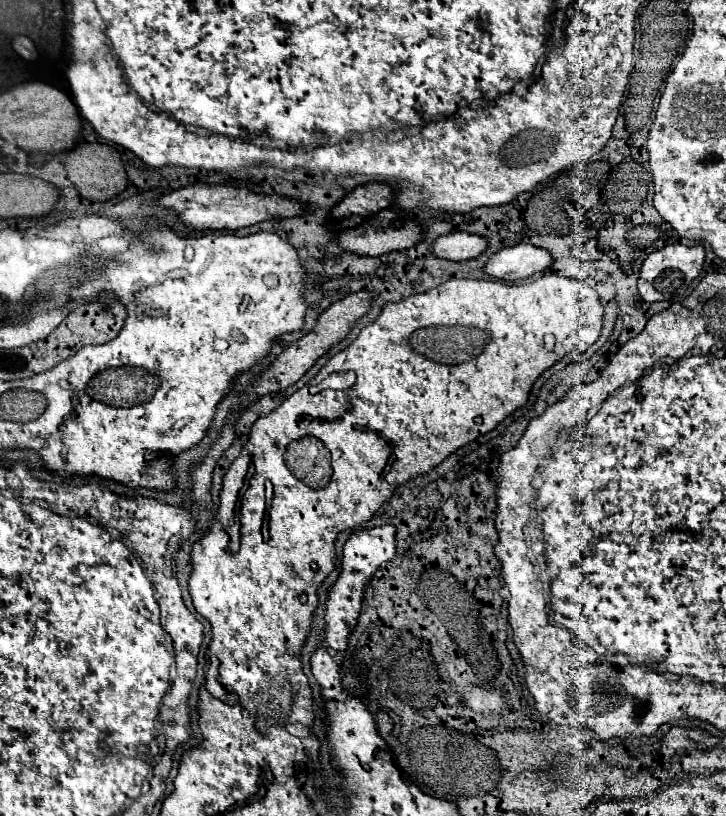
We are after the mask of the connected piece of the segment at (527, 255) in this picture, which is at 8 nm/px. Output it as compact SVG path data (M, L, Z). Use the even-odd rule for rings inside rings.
M514 245L496 251L484 265L484 273L494 279L516 281L544 271L550 265L552 257L546 249L538 249L534 245Z

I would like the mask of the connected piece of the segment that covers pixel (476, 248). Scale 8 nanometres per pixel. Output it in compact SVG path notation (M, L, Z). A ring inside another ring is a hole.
M456 231L456 233L448 233L448 235L438 237L430 251L434 257L440 257L440 259L466 261L472 257L478 257L484 249L486 249L484 237Z

